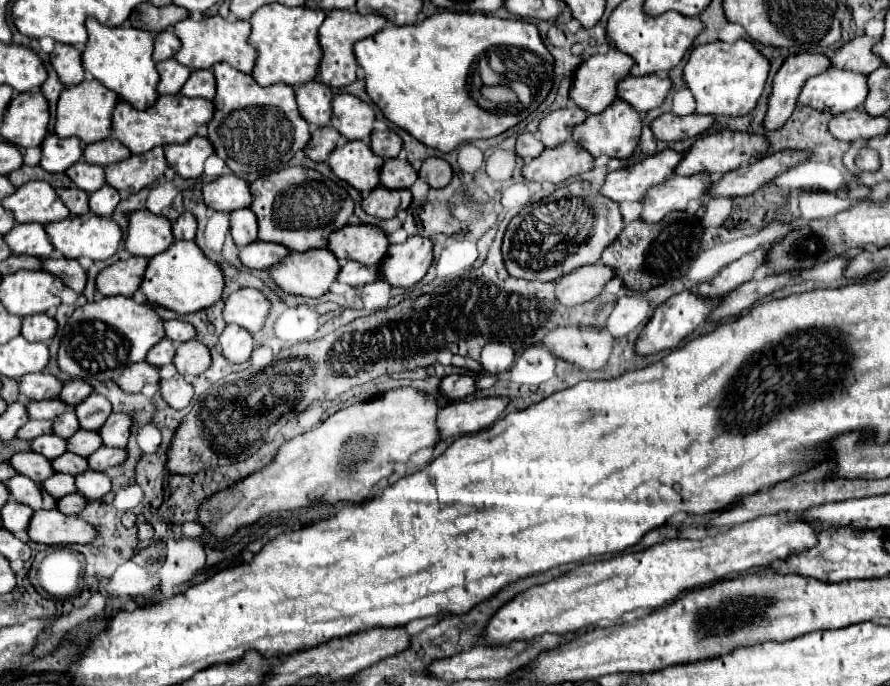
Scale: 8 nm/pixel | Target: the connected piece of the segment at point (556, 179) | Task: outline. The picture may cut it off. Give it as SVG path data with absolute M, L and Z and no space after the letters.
M567 140L561 146L545 148L543 154L527 160L521 168L521 176L529 182L559 184L569 176L583 174L591 168L593 168L591 154L585 148L577 146L573 140Z

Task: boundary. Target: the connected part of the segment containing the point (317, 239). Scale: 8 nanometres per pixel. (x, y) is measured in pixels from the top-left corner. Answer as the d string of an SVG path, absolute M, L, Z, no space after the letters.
M303 166L283 168L279 172L271 172L269 176L263 176L259 180L251 182L249 186L251 186L251 196L253 196L249 210L253 210L253 214L257 214L257 224L259 224L257 238L263 242L283 244L285 248L295 250L295 252L305 252L311 248L325 248L329 234L333 230L343 228L347 224L347 220L353 216L353 200L349 198L347 190L311 168L303 168Z

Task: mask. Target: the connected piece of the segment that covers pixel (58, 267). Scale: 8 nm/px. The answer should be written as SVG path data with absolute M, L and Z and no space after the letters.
M43 258L41 260L41 270L61 278L65 282L67 288L75 290L77 294L83 292L85 288L85 282L87 282L87 274L85 270L79 266L77 260L67 260L67 258L59 258L59 260L53 260L53 258Z

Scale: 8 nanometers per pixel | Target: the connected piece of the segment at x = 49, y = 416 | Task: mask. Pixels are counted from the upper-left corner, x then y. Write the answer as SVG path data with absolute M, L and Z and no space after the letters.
M39 400L39 402L27 402L27 414L31 420L53 420L59 414L73 410L71 406L63 404L61 400Z

